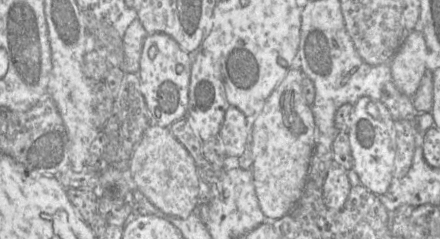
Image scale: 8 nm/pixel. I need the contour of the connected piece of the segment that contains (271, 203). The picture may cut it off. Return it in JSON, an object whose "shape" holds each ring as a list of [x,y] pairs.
{"shape":[[[289,69],[267,98],[261,112],[255,118],[248,118],[252,120],[251,171],[258,203],[266,221],[276,221],[286,215],[300,199],[305,186],[316,143],[316,124],[311,106],[303,94],[304,77],[301,69]]]}

